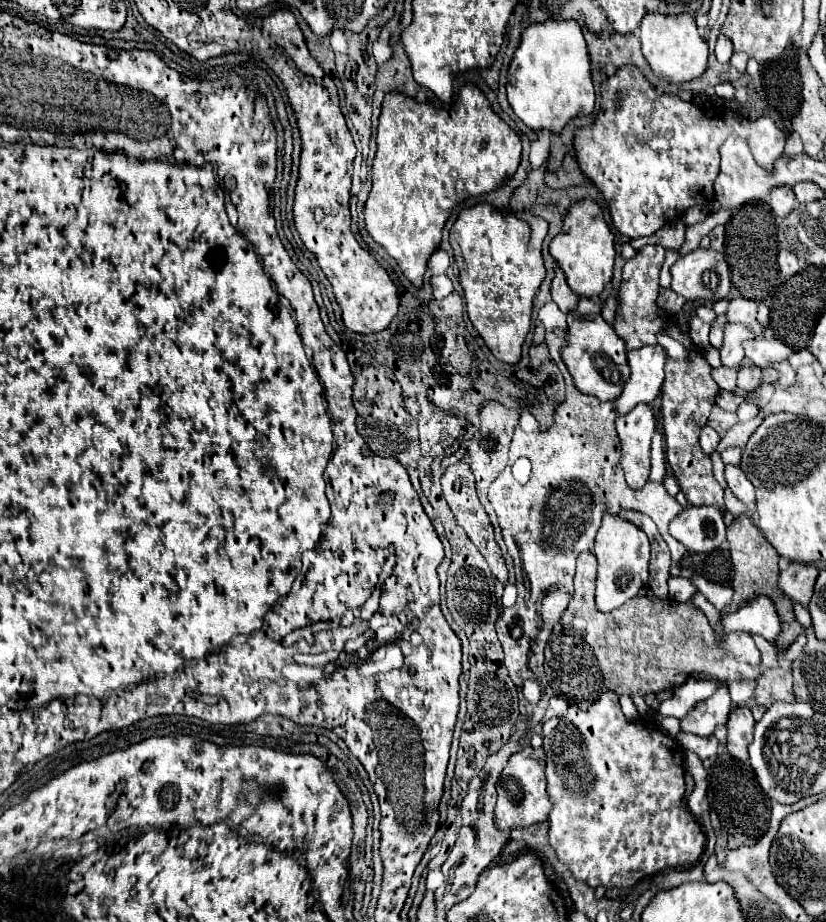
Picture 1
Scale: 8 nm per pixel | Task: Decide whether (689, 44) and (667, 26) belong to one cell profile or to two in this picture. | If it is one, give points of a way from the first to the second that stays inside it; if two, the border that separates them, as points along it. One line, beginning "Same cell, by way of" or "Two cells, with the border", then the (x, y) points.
Same cell, by way of (680, 36)

